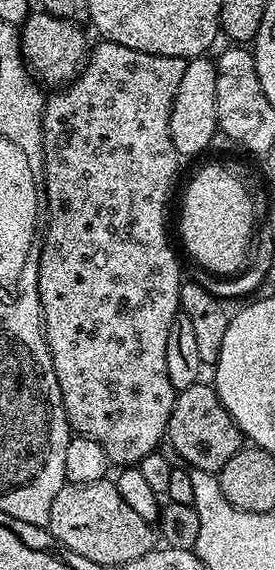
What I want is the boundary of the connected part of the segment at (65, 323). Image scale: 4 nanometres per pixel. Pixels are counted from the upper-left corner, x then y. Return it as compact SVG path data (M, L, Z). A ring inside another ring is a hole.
M102 40L98 45L89 49L88 55L82 65L82 71L70 81L69 84L51 91L46 96L46 105L42 107L42 171L41 179L44 181L44 212L50 215L50 221L44 224L44 239L41 241L42 253L38 263L38 293L40 294L40 306L42 307L42 328L46 331L46 345L52 354L52 366L56 370L56 382L60 382L60 394L62 395L62 405L66 411L66 417L71 429L79 436L87 436L100 446L104 446L104 454L111 465L117 466L137 466L148 454L159 451L160 445L166 440L166 427L168 418L172 414L176 389L172 382L168 382L168 365L164 359L164 354L168 350L168 330L172 330L172 322L180 315L178 299L180 290L184 283L182 268L178 265L178 260L174 257L174 248L170 245L170 236L166 233L166 203L170 200L170 191L174 188L174 175L178 172L180 157L176 146L172 146L172 134L170 133L170 115L172 114L172 102L176 98L176 89L180 87L180 78L184 78L187 57L184 56L161 56L160 54L144 54L140 50L128 50L128 46L120 46L111 40Z

